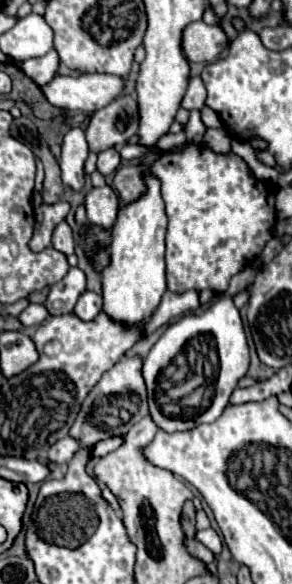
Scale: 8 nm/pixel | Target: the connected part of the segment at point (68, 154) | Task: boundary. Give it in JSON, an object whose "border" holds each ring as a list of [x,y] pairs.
{"border":[[[73,128],[65,134],[63,148],[61,148],[61,178],[63,184],[73,190],[83,190],[85,186],[85,160],[89,154],[89,146],[81,128]]]}

